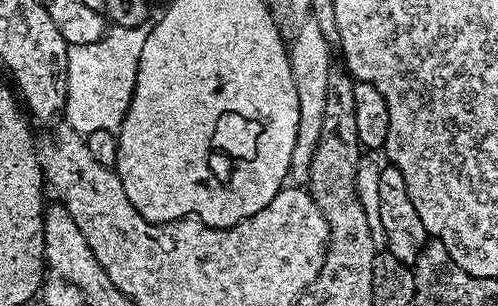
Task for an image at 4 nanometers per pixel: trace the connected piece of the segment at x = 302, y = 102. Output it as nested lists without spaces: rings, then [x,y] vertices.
[[[307,18],[302,21],[299,33],[290,43],[291,69],[293,70],[293,83],[297,85],[297,110],[299,121],[297,122],[297,142],[293,146],[293,158],[291,159],[290,179],[296,185],[307,184],[307,175],[311,170],[311,159],[315,153],[317,142],[321,138],[323,119],[325,118],[325,93],[329,87],[329,70],[333,66],[333,49],[325,42],[317,23]]]

